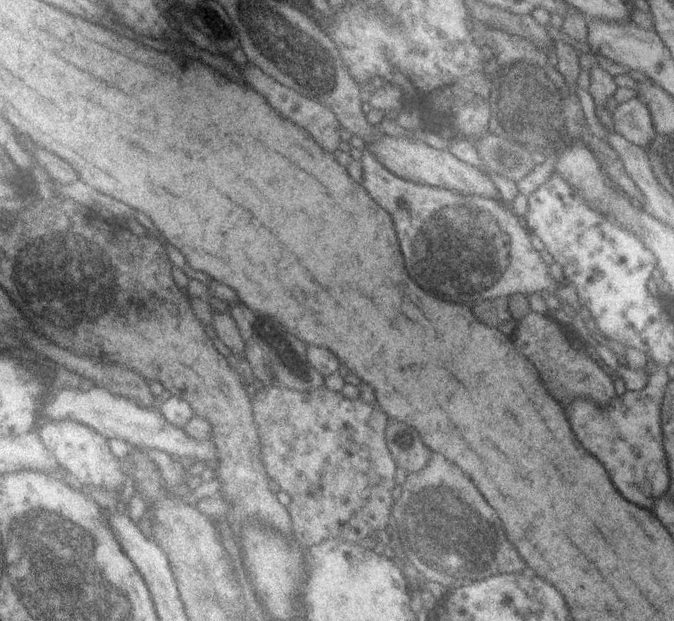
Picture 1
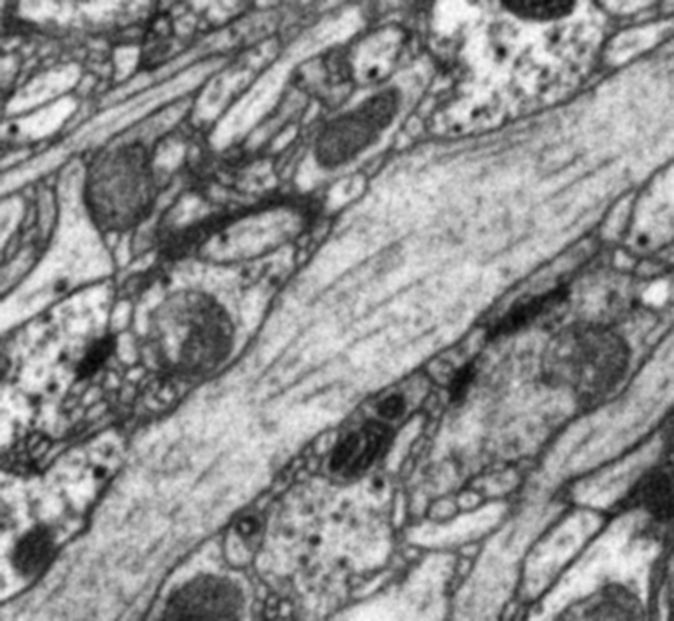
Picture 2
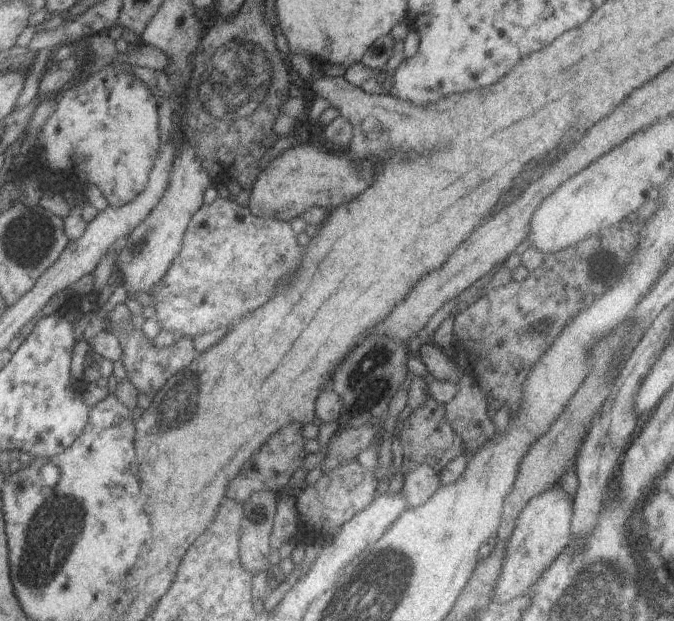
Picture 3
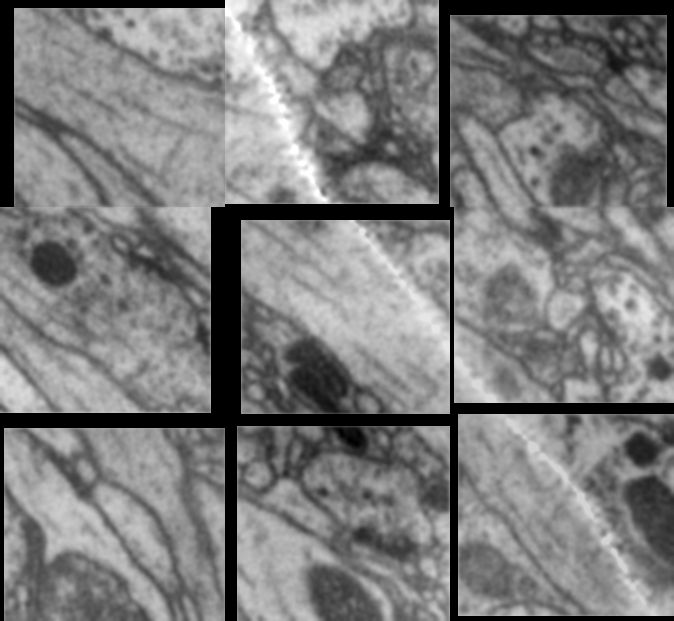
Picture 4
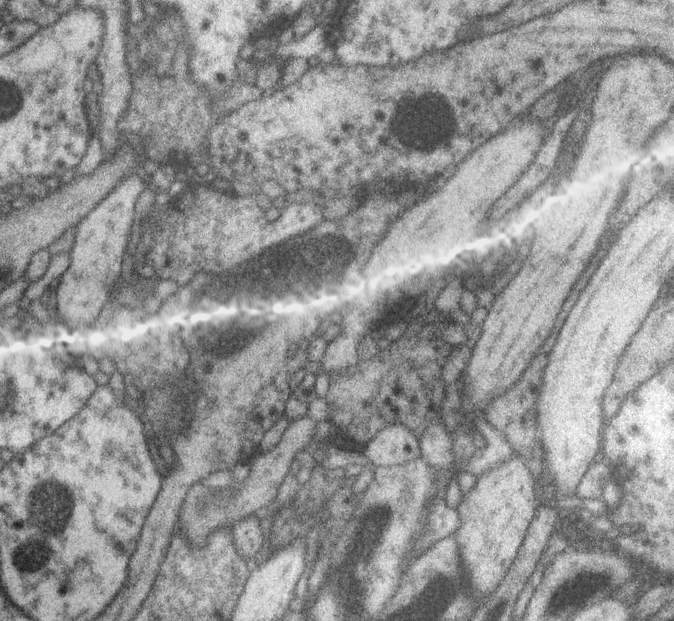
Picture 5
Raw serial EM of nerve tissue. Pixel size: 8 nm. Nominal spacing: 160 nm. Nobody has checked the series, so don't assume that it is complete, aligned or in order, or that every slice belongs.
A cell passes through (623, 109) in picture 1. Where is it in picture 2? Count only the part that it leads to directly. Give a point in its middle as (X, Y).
(5, 220)

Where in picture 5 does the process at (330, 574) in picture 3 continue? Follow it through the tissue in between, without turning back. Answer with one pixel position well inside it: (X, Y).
(268, 594)

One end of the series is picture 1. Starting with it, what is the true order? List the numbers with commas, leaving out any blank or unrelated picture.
1, 2, 4, 3, 5

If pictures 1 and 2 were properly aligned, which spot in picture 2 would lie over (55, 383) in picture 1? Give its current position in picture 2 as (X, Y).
(596, 463)

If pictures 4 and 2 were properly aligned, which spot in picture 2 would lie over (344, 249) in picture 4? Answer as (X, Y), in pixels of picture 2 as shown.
(355, 287)

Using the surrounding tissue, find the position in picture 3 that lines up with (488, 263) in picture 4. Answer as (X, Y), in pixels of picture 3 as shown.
(199, 277)

